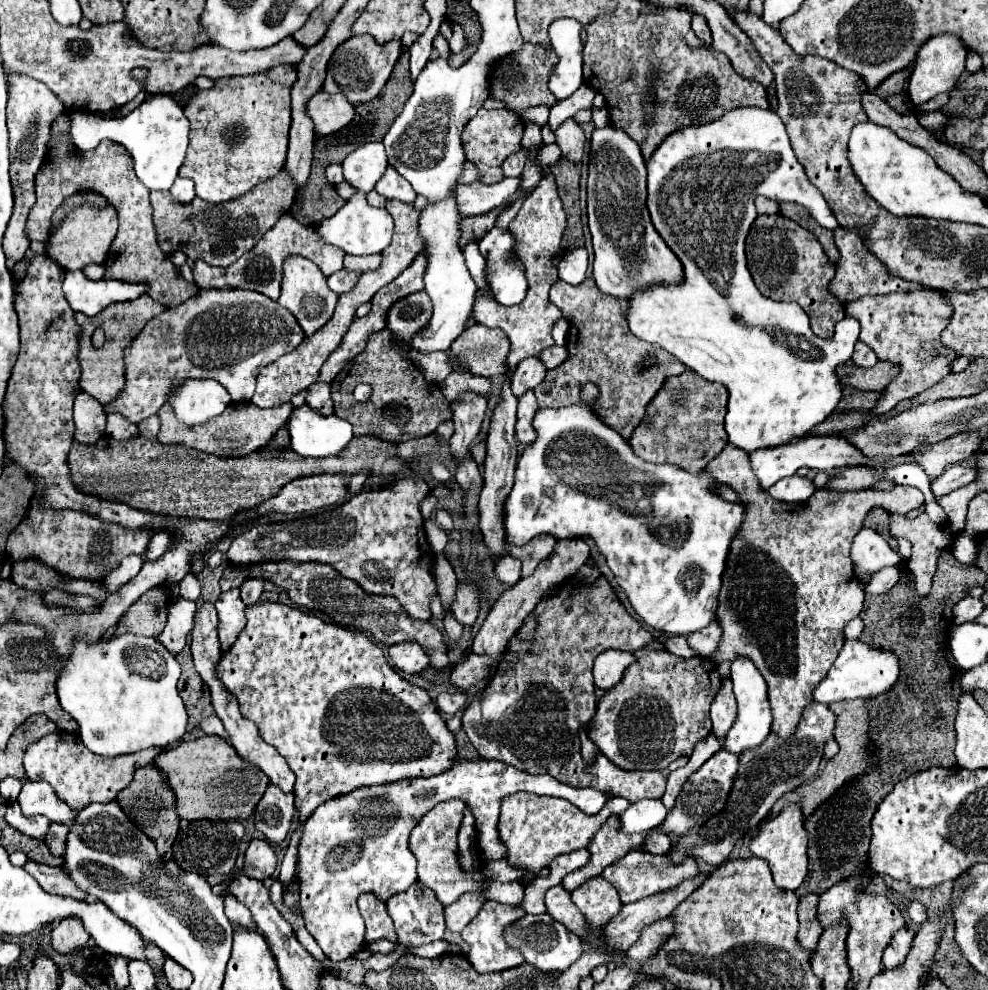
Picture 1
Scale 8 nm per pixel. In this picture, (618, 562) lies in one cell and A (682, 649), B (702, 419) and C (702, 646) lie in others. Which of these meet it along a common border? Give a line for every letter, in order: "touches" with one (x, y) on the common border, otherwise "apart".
A: touches (678, 634)
B: touches (662, 463)
C: touches (701, 627)

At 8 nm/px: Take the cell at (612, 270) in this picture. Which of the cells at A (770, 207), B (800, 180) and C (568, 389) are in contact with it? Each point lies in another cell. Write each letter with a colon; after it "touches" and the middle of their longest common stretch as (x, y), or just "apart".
A: apart
B: touches (661, 238)
C: touches (605, 293)

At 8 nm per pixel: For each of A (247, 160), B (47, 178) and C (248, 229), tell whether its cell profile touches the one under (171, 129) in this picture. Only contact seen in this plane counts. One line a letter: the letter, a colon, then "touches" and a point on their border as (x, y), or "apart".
A: touches (188, 138)
B: touches (97, 146)
C: touches (159, 190)

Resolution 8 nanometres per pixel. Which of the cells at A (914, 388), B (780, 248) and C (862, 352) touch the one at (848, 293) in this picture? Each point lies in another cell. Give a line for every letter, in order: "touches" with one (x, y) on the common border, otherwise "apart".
A: touches (884, 294)
B: touches (830, 288)
C: apart

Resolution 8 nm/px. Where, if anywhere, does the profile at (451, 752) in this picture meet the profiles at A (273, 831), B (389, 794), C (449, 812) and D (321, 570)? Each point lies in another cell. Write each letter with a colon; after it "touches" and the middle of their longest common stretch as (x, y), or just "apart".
A: touches (294, 800)
B: touches (349, 792)
C: apart
D: touches (357, 631)

